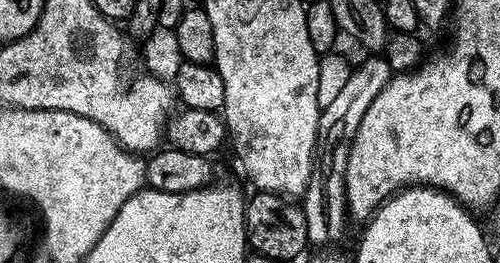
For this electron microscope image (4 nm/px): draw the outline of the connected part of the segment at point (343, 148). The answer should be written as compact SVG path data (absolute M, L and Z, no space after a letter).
M369 54L361 65L354 67L344 83L343 90L340 91L336 99L328 106L321 109L319 118L319 130L317 131L317 148L313 151L313 173L309 179L309 185L303 197L303 209L307 222L307 234L310 245L325 244L321 246L333 246L336 240L341 240L345 236L345 223L350 223L351 217L347 206L347 194L345 193L345 171L347 170L347 158L349 157L349 147L359 130L359 122L363 122L363 114L367 114L367 106L375 102L379 90L387 86L387 82L394 77L391 66L385 60L384 55Z

